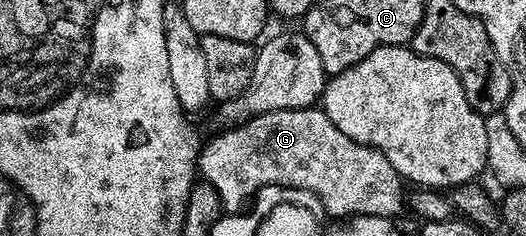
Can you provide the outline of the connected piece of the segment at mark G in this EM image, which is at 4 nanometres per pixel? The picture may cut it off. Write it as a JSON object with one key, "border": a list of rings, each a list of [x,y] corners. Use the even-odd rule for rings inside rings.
{"border":[[[314,106],[301,109],[281,109],[273,113],[261,113],[249,121],[239,123],[218,132],[211,140],[204,142],[199,148],[198,174],[202,182],[213,185],[217,189],[217,197],[221,201],[223,211],[239,213],[243,207],[254,200],[255,194],[263,187],[298,187],[301,191],[313,193],[323,203],[323,210],[328,216],[354,217],[357,215],[395,214],[405,207],[405,183],[399,178],[393,165],[381,153],[372,147],[353,141],[353,137],[345,137],[333,121],[321,109]]]}

